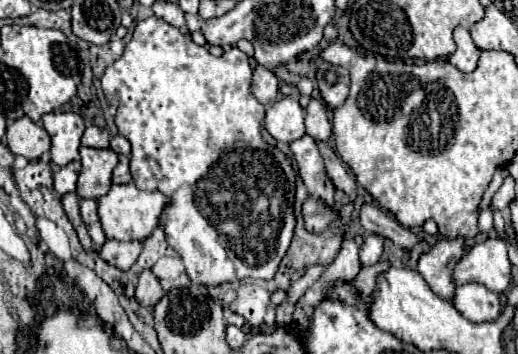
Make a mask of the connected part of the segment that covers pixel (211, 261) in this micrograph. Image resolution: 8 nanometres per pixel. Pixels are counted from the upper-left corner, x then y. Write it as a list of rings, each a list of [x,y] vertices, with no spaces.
[[[148,17],[138,21],[122,57],[106,67],[102,91],[118,109],[116,127],[132,143],[130,173],[140,189],[158,189],[172,199],[160,217],[168,243],[180,253],[194,283],[220,285],[244,277],[272,279],[294,237],[296,169],[286,153],[262,137],[266,105],[252,93],[252,73],[246,53],[232,47],[222,57],[210,55],[180,29]]]

